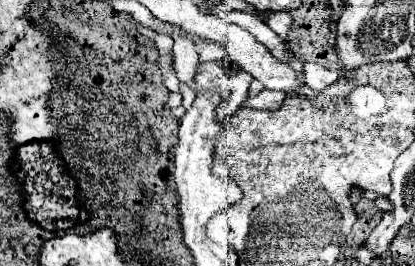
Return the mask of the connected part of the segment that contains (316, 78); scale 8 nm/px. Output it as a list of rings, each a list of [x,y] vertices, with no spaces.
[[[312,62],[304,64],[304,74],[306,74],[306,84],[314,90],[322,90],[324,86],[332,86],[338,80],[338,70],[336,68],[328,70],[328,68],[312,64]]]

